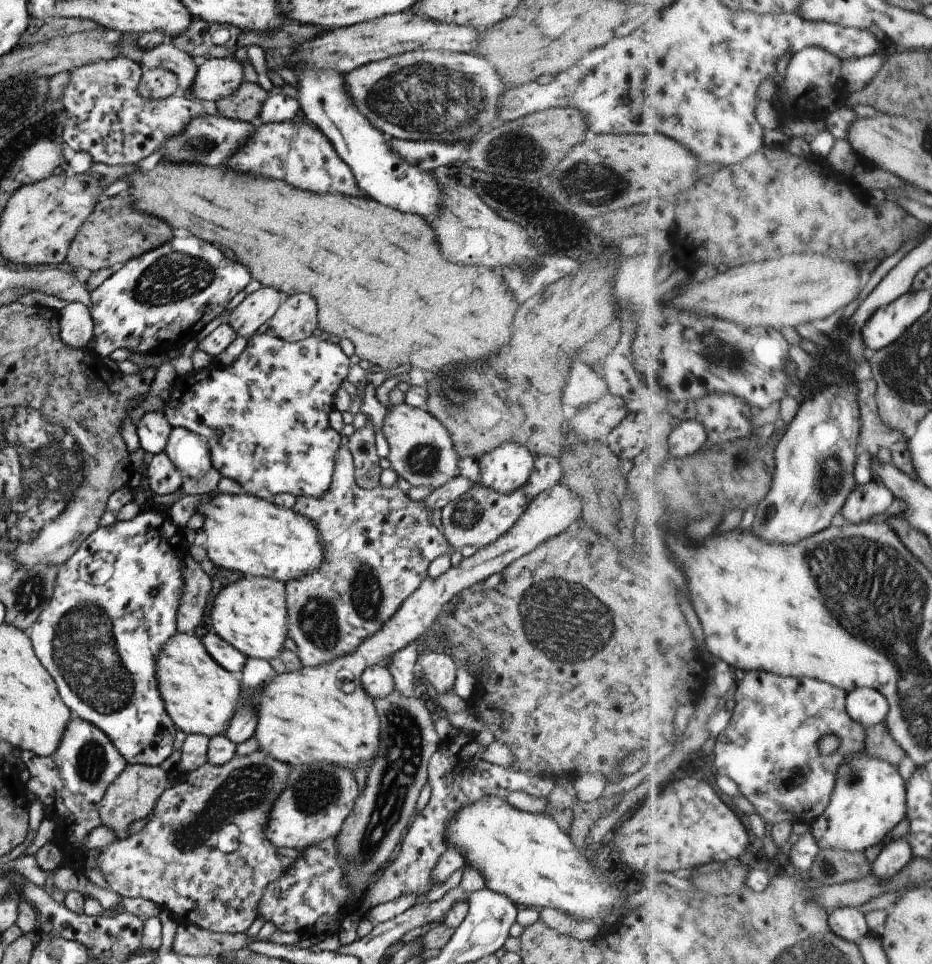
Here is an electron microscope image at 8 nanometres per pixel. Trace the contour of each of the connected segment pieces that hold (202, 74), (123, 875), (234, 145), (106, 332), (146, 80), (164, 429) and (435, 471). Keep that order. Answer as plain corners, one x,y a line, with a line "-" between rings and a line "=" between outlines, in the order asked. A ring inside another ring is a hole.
233,57
209,58
196,68
189,90
195,100
215,103
233,94
243,81
243,64
=
257,750
249,754
249,756
234,755
229,762
223,765
211,765
210,763
205,762
205,764
199,766
199,768
195,768
191,775
179,776
178,782
172,787
168,787
159,796
148,821
138,832
125,836
121,841
111,843
109,847
100,852
96,859
96,866
103,874
103,877
105,877
105,882
109,885
109,890
115,892
119,897
140,897
149,900
159,908
164,907
166,911
174,916
181,916
183,920
187,920
189,912
199,914
199,920
201,920
201,918
207,918
207,928
209,928
211,933
224,933
227,935
244,934
254,919
257,918
256,905
261,897
263,888
284,872
287,868
287,862
289,861
276,853
275,847
264,838
262,832
268,818
271,804
277,799
279,792
284,788
284,783
287,779
287,774
289,773
288,768
289,766
284,763
274,760
272,757
264,754
261,750
-
228,824
234,824
239,829
240,834
239,838
237,838
237,848
229,854
224,854
217,850
216,839
221,828
=
197,116
191,118
189,124
183,128
183,132
179,132
177,136
171,136
163,142
161,148
161,160
165,162
191,162
191,164
207,164
207,166
217,166
223,164
233,150
237,150
247,138
251,138
251,134
255,132
256,122
245,123
232,119
225,119
221,116
=
193,236
173,238
171,242
165,242
159,248
127,261
95,290
88,292
91,302
89,316
92,319
92,337
96,343
93,350
101,358
109,357
118,348
142,355
163,355
171,350
185,350
189,342
209,322
225,311
229,301
244,290
249,280
249,272
239,262
225,258
215,246
201,242
=
162,67
145,69
137,86
141,98
163,99
173,95
178,87
177,78
169,70
=
161,411
147,412
137,422
136,434
139,448
151,455
164,451
171,426
=
404,402
397,406
390,406
385,412
381,433
389,445
390,468
403,480
407,481
411,487
432,486
433,489
441,487
448,479
458,474
456,462
459,459
453,450
447,430
433,416
430,416
425,410
412,408

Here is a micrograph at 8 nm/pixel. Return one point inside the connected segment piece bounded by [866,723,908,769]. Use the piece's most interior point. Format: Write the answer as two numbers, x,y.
880,744

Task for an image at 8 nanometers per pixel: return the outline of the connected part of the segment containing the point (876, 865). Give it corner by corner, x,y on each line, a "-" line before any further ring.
895,838
886,844
873,863
873,872
881,879
894,877
914,858
912,845
907,838

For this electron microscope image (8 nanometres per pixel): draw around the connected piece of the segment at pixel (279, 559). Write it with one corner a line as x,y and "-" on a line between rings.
214,490
212,493
209,494
211,500
209,502
205,502
205,504
201,504
199,507
196,508
202,517
204,517
204,524
202,526
202,533
205,534
205,543
204,548
205,552
207,553
206,558
209,559
211,565
215,568
221,568
233,572
241,572
243,576
263,576
268,578
275,578
284,584
293,579
294,577
300,576
301,573
312,572
316,570
320,563
323,562
323,552
322,552
322,545
320,544
318,533
315,531
315,528
312,526
311,522
308,522
303,516
296,514
293,512
292,509
285,509
276,505
273,505
271,500
267,501
261,498
256,498
254,495
249,494
224,494
219,493
218,491

